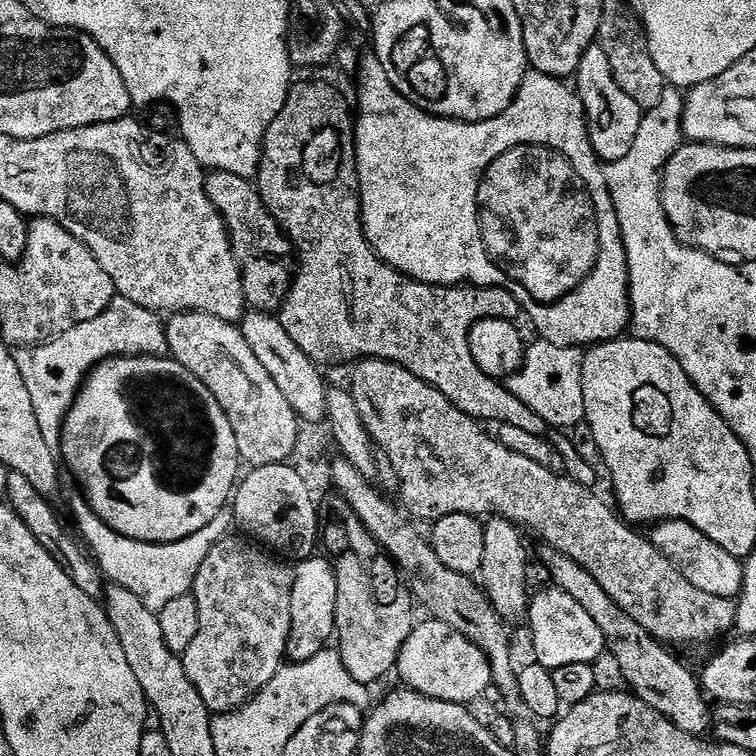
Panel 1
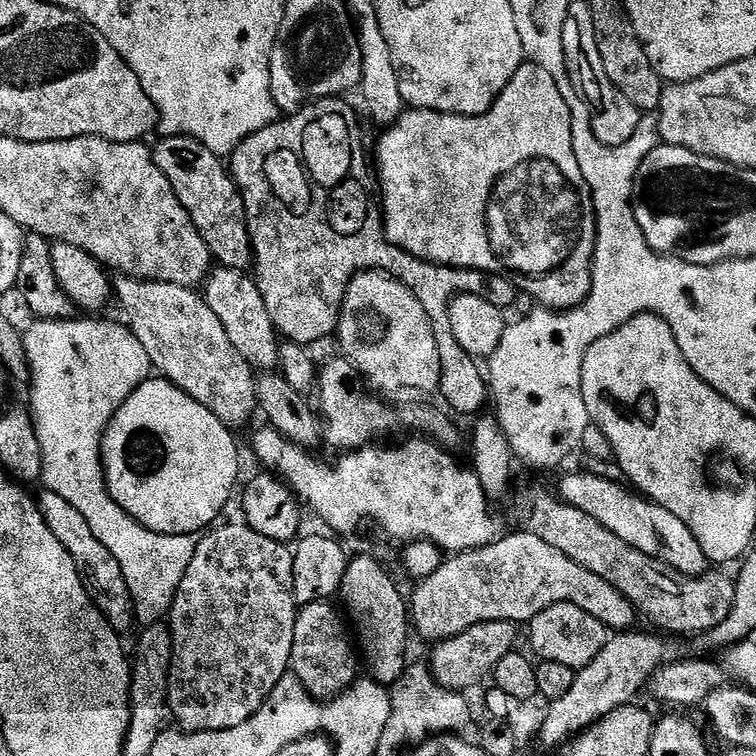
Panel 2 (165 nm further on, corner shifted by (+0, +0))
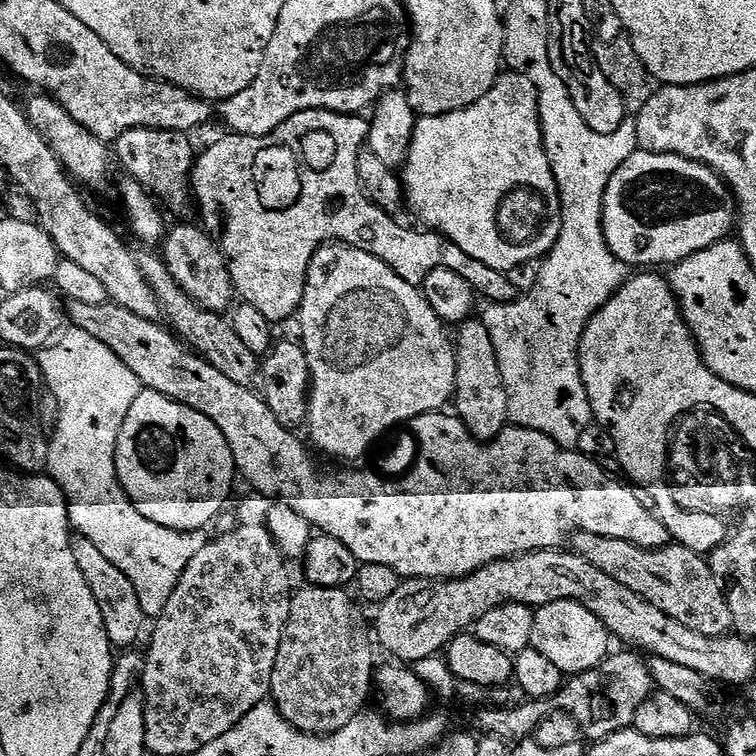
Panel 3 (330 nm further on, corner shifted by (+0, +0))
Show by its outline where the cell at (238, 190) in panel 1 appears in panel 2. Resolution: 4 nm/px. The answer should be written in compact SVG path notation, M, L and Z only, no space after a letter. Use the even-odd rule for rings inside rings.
M164 136L152 148L152 161L162 170L166 176L166 182L170 186L178 202L190 214L190 222L202 234L202 242L206 242L208 249L212 251L212 259L217 265L225 268L247 269L253 263L252 236L248 232L248 211L244 205L244 199L240 193L235 179L226 167L225 161L221 157L215 156L210 150L206 150L204 144L198 143L193 136Z

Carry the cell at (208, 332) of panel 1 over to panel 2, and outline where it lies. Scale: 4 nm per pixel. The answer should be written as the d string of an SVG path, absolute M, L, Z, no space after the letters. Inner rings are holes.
M117 275L114 280L114 296L120 299L120 308L124 311L123 319L126 321L127 327L132 329L133 334L138 338L138 342L142 342L142 346L146 346L146 354L150 354L150 362L153 369L157 373L161 372L165 381L177 384L186 394L190 394L201 406L211 410L212 415L218 417L220 423L228 425L229 429L236 430L240 428L252 416L252 411L257 411L256 403L256 382L257 377L254 375L254 369L244 360L242 354L231 345L230 338L226 334L226 330L218 317L211 310L210 306L204 300L203 295L196 288L183 288L177 284L167 284L166 282L158 282L157 280L142 280L134 276Z

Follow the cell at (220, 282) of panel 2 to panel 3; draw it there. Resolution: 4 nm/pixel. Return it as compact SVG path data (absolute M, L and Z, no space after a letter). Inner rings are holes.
M182 224L172 227L162 242L162 259L171 272L171 276L196 304L209 312L225 313L231 309L235 297L235 288L229 276L228 262L219 243L199 225Z

